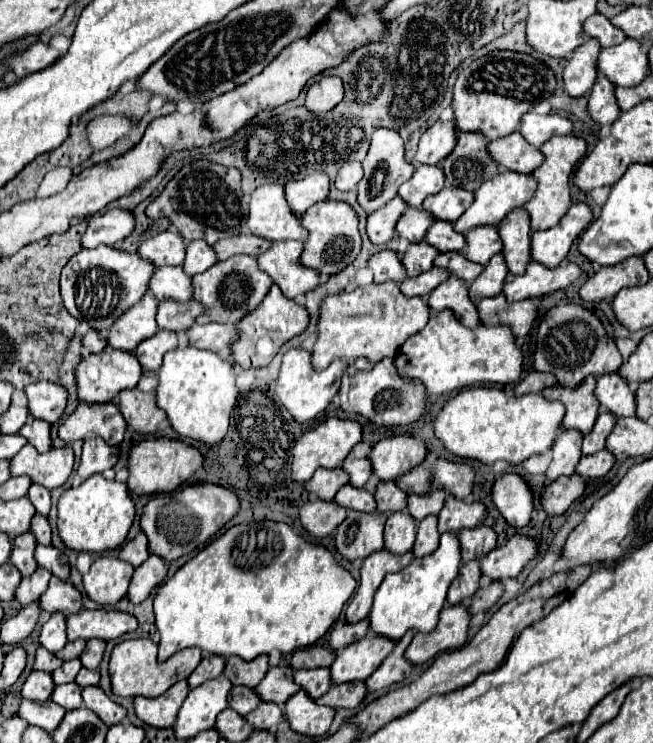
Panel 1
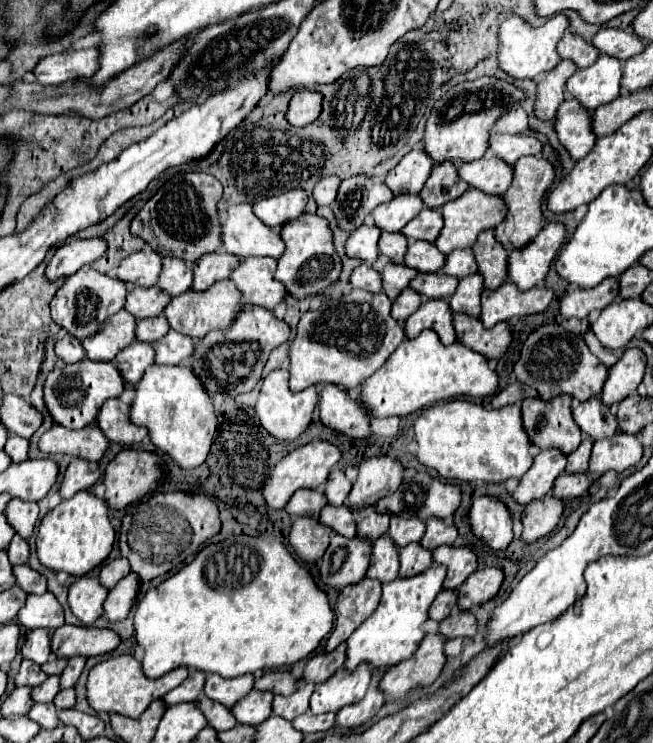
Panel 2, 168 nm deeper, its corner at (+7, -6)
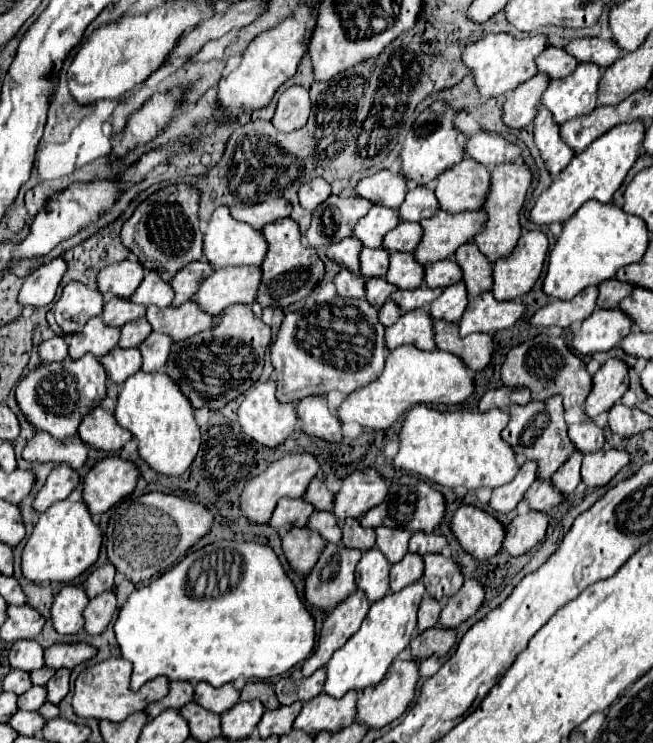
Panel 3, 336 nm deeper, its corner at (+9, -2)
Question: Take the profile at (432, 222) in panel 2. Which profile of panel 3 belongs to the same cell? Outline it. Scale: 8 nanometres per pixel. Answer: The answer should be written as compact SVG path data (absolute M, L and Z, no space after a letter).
M401 222L397 228L393 228L389 234L385 234L383 248L387 250L401 250L401 252L413 252L417 244L421 242L421 224L419 222Z

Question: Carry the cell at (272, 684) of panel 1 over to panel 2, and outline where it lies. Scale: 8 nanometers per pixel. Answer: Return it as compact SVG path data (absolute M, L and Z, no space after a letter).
M251 690L245 698L241 698L231 708L231 714L235 714L235 720L239 724L259 726L261 722L265 722L271 716L271 702L273 702L273 694L271 692Z

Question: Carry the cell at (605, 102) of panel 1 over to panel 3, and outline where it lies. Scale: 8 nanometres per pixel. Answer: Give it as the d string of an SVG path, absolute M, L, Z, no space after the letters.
M545 106L539 108L537 120L533 120L533 132L535 132L535 144L541 150L541 158L545 160L547 170L551 172L551 176L557 176L571 162L575 152L561 138L559 124L553 120L553 114L545 110Z

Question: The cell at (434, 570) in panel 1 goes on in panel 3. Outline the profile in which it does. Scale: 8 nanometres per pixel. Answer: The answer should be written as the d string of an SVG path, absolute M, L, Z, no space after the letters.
M419 580L399 592L389 592L381 600L373 602L361 628L347 640L343 648L339 648L331 656L331 662L327 664L325 692L333 698L341 698L347 690L363 690L367 686L375 686L385 676L399 652L409 646L411 634L417 630L417 610L423 596L425 584L423 580Z

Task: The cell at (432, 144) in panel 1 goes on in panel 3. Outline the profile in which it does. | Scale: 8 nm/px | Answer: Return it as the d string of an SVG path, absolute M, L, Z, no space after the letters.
M381 170L373 176L363 178L357 184L355 194L373 200L373 204L399 208L407 194L407 180L405 180L403 172L391 174L391 170Z

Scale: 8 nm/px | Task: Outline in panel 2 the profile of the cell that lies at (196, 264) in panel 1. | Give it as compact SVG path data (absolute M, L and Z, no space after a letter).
M163 258L163 270L157 280L157 288L169 296L179 296L191 288L193 268L181 258Z

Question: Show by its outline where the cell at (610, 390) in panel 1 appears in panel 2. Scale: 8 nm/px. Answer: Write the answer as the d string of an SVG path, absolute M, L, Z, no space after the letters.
M591 398L573 408L573 420L591 440L611 438L617 430L617 418L609 406L605 406L599 398Z

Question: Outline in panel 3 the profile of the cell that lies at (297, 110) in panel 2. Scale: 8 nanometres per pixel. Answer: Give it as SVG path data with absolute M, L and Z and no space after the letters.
M289 86L277 102L277 110L273 116L273 126L281 132L293 132L307 124L311 114L309 92L301 86Z

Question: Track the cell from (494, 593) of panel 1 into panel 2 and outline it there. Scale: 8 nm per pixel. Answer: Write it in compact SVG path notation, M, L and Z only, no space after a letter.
M453 608L449 618L445 618L439 624L437 630L445 640L453 640L453 638L473 638L477 632L477 622L475 616L471 612L461 612L459 608Z

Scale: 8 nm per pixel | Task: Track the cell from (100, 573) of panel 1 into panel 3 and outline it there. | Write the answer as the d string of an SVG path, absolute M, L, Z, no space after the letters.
M67 584L55 596L51 618L53 626L59 634L75 634L85 626L83 610L89 604L89 596L85 594L85 586Z

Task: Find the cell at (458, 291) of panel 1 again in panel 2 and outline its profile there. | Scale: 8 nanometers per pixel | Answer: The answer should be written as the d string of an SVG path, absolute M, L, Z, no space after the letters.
M425 300L415 314L405 320L405 336L411 340L421 334L421 330L435 330L439 340L449 346L455 342L455 330L451 324L453 312L445 300Z

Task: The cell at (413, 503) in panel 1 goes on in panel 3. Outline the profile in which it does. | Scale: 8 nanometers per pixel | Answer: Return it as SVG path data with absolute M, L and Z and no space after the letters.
M379 526L377 528L377 548L383 550L383 554L387 556L387 560L391 564L395 564L407 554L407 544L409 544L411 534L413 532L405 530L405 528Z

